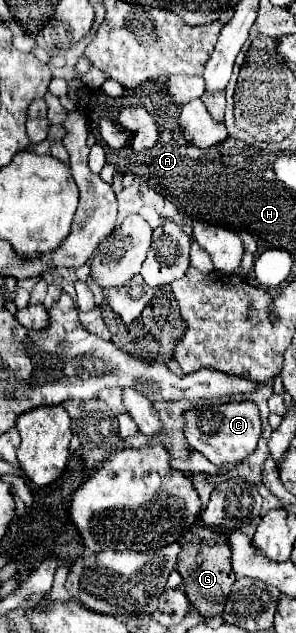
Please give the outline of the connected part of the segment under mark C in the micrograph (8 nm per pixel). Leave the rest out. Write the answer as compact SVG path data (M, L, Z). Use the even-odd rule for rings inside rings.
M229 402L219 406L197 406L183 412L185 418L185 438L191 450L201 452L217 468L225 464L237 464L245 460L261 438L259 410L253 402Z

